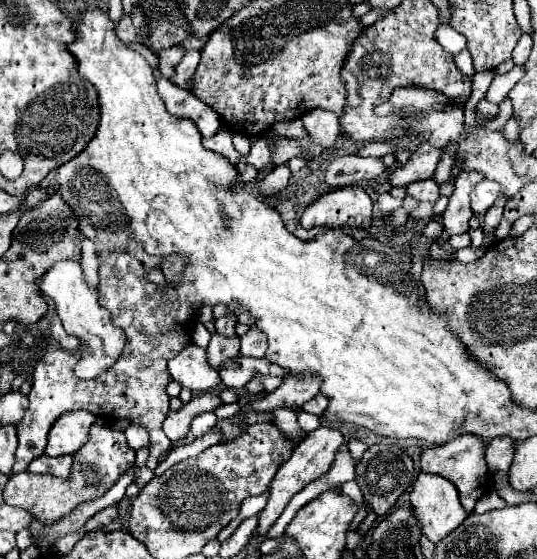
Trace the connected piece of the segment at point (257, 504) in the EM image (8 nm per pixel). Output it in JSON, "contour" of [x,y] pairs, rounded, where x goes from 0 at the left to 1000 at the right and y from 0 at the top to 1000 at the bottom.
{"contour":[[[497,878],[480,889],[462,889],[456,893],[456,896],[453,896],[449,902],[441,925],[438,925],[438,928],[434,928],[434,932],[430,932],[423,943],[415,943],[415,946],[412,946],[412,953],[404,957],[404,964],[408,964],[408,968],[419,968],[423,961],[430,961],[430,953],[434,953],[434,950],[438,950],[438,946],[449,939],[451,932],[480,919],[490,907],[493,907],[497,893]]]}

